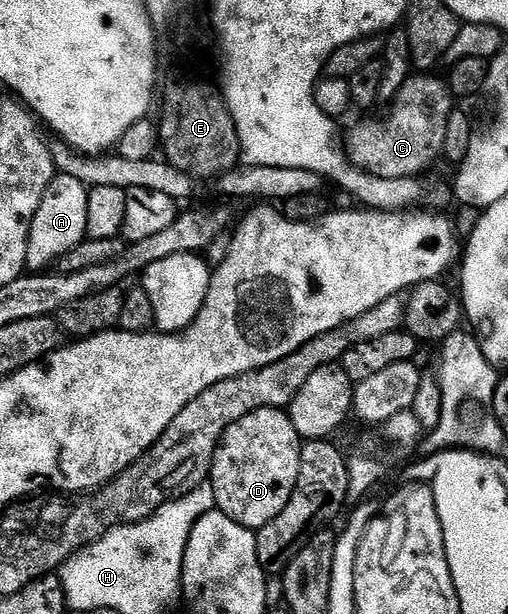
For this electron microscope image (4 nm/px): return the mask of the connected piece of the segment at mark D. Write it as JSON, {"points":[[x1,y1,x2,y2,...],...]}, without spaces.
{"points":[[258,409,245,415,245,419,230,425,225,435,219,440,219,446,215,452,215,458,211,460,209,470,209,484,215,492,215,509,229,515,229,519,241,523,246,529,257,531,265,527,265,523,273,523,273,519,277,519,277,515,285,511,285,503,289,503,297,487,303,447,304,442,295,429,295,424,282,409]]}

